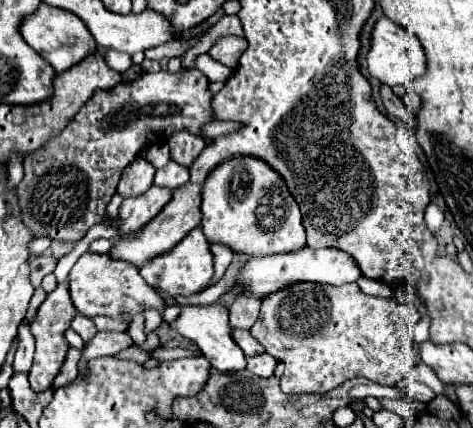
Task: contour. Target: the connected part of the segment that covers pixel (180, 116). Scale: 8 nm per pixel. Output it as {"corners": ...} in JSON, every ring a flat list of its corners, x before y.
{"corners":[[161,70,157,74,145,72,139,80,121,82,111,90,97,90,59,136,25,156,25,178,17,186,17,196,27,228,31,228,37,238,49,236,53,240,79,242,93,224,105,220,105,208,117,190,123,170,139,156,141,150,157,144,157,138,171,136,181,128,201,136,201,126,213,120,211,92,207,86,209,82,199,70,181,70,177,74]]}

